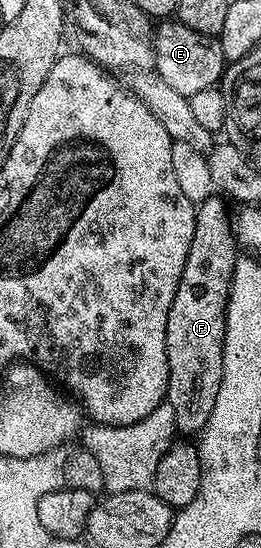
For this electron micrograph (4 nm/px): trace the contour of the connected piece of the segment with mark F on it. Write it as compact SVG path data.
M212 194L203 204L197 205L194 213L194 233L192 234L192 246L188 246L188 258L184 262L184 274L180 274L180 282L176 286L176 298L172 298L172 306L168 310L168 326L166 327L166 353L168 354L168 386L166 387L165 403L172 406L175 411L174 425L183 437L194 438L206 427L208 418L212 414L212 406L216 406L216 394L220 390L222 381L222 347L224 346L224 334L226 333L226 300L230 296L230 283L234 277L234 262L239 259L240 252L236 247L234 229L232 227L231 213L226 213L227 201L221 195Z

